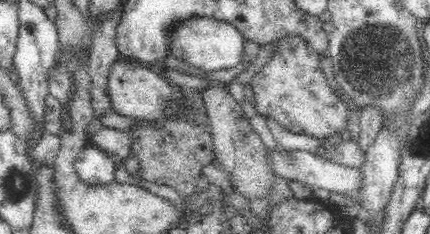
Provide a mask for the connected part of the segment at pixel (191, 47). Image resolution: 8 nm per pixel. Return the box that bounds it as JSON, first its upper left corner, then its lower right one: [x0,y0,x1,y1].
[170,17,244,71]

